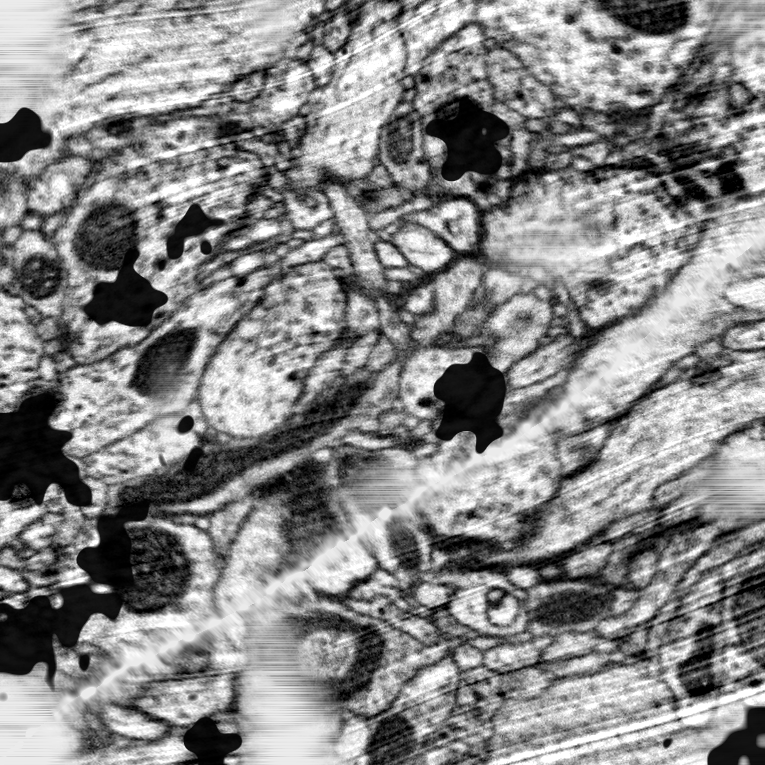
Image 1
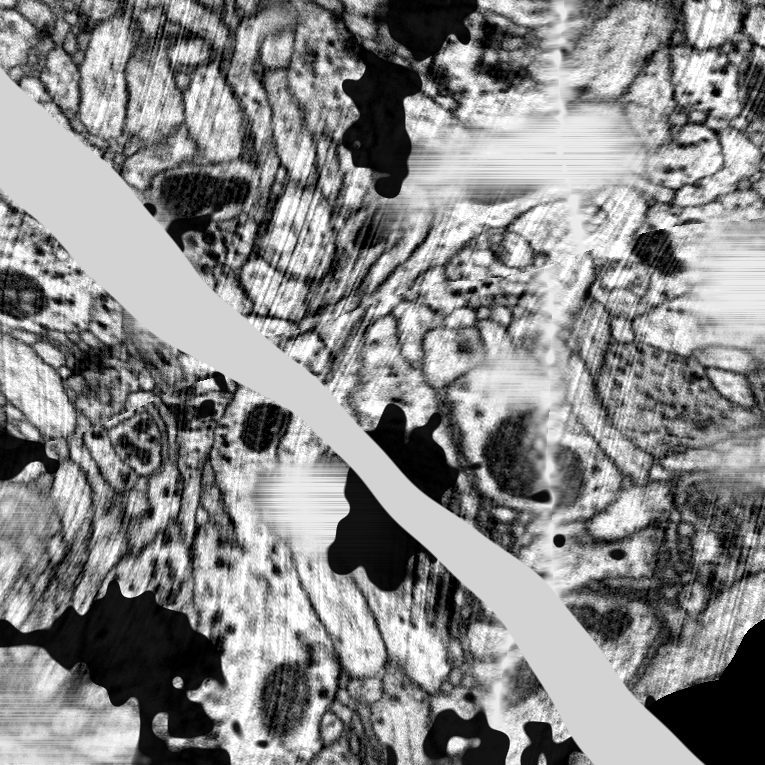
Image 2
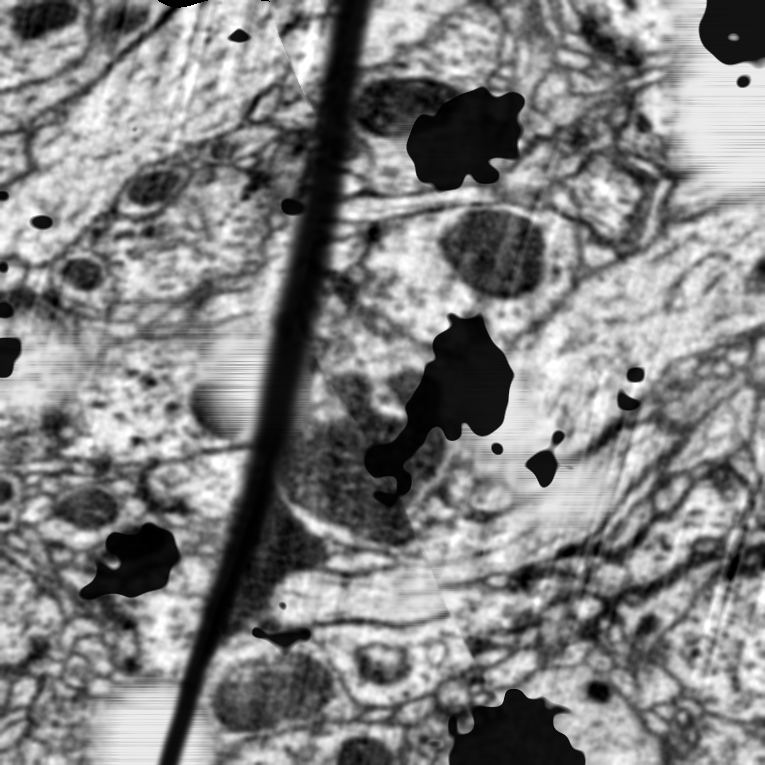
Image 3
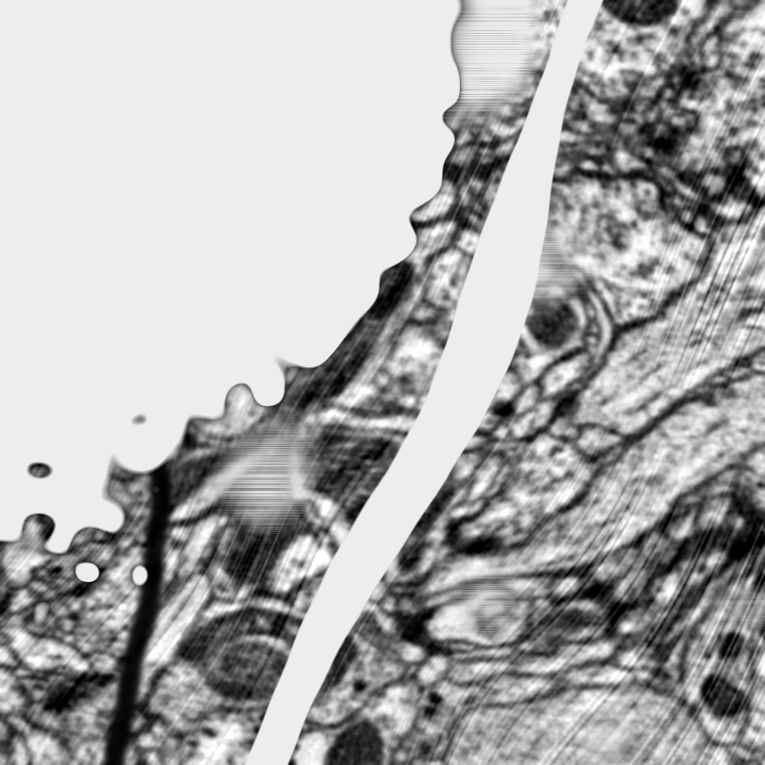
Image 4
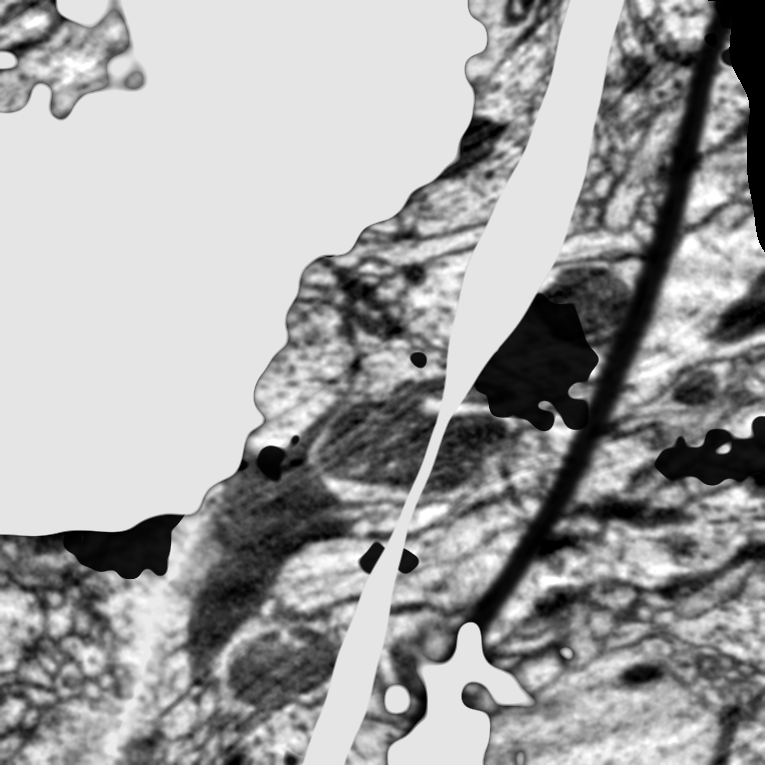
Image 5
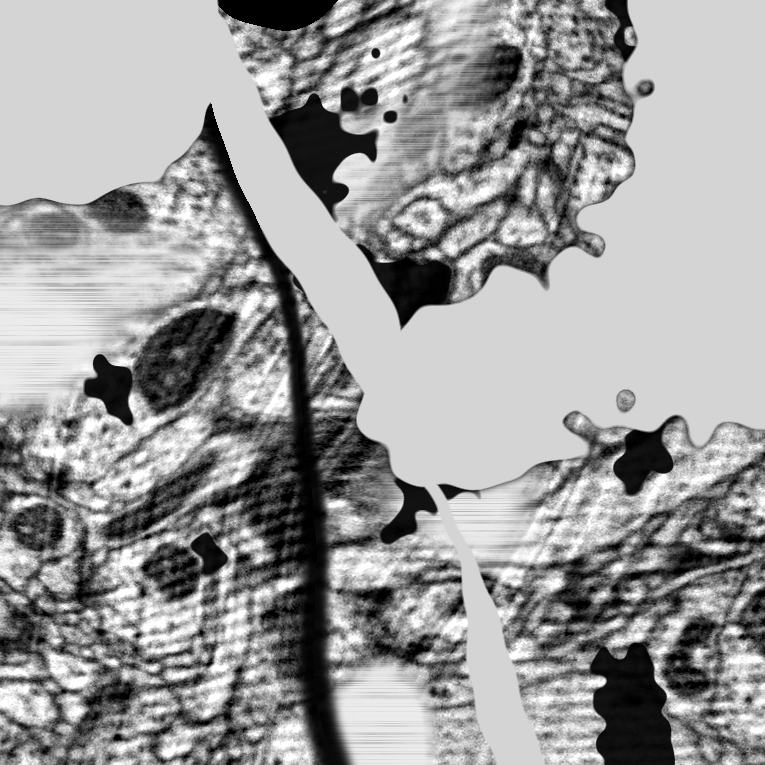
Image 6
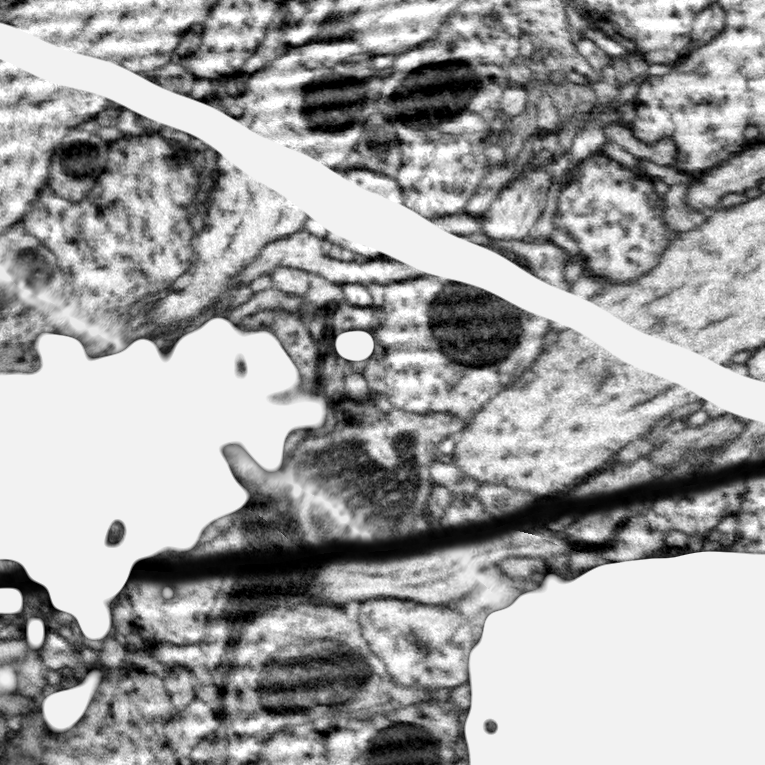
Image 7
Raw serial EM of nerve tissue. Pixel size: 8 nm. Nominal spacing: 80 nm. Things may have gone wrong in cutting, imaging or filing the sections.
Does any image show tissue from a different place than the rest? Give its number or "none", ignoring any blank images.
2

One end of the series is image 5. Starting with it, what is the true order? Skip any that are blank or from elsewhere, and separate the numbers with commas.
5, 3, 7, 6, 4, 1

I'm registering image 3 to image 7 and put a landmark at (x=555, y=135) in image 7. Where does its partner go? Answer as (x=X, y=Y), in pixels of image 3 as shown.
(x=545, y=133)

